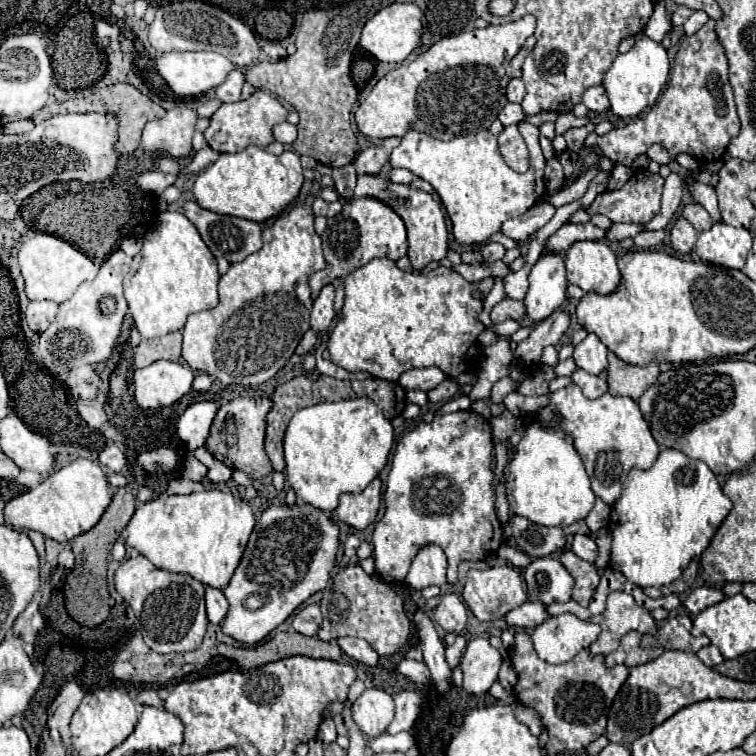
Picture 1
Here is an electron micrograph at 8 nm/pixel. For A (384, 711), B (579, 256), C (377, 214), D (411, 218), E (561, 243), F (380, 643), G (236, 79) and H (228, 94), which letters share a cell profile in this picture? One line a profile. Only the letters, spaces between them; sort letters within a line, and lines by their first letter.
A
B
C
D
E
F
G H

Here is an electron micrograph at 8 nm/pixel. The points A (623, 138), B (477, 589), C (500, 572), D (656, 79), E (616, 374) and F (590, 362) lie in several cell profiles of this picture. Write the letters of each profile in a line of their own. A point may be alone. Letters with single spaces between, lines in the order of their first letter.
A
B C
D
E
F

